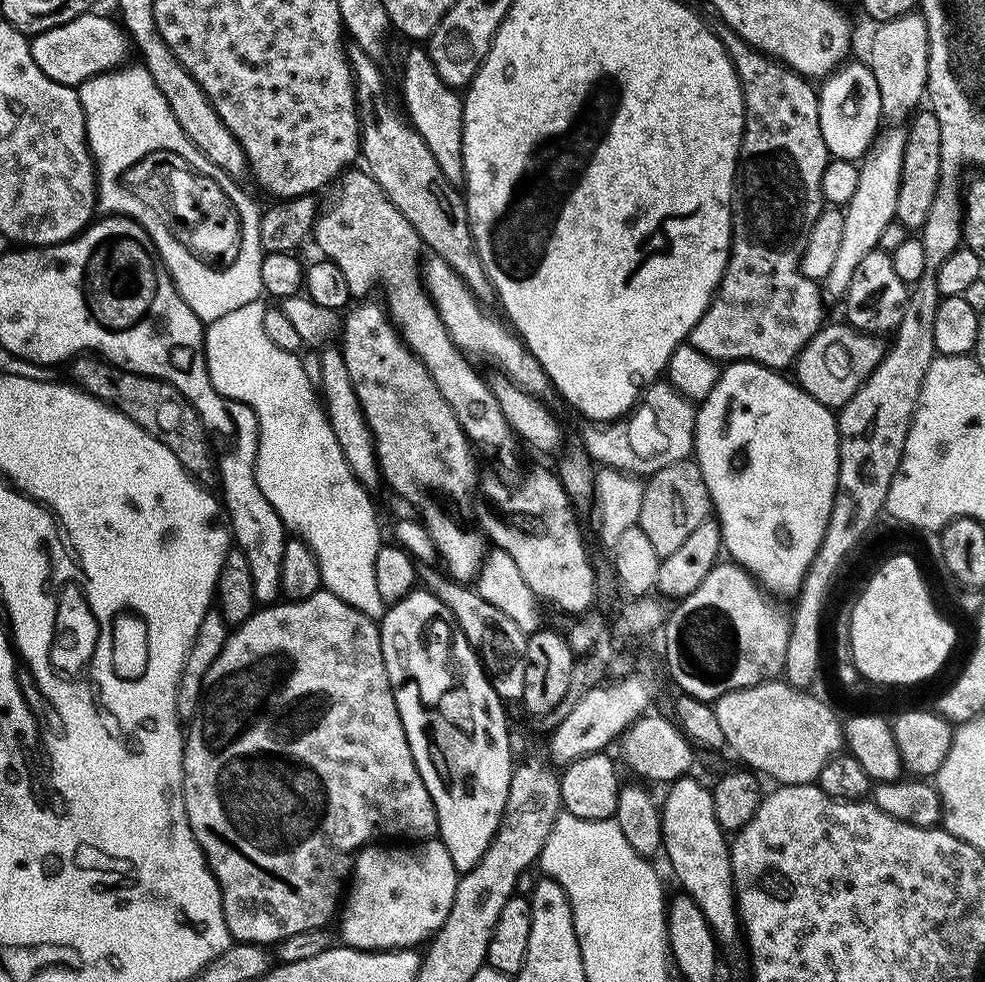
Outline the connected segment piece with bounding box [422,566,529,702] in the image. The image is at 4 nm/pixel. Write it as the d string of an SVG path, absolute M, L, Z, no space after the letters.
M432 566L423 569L423 587L439 598L443 604L451 607L457 622L460 623L460 629L468 635L470 646L483 664L490 686L496 691L501 702L523 701L526 690L526 646L529 633L518 630L518 625L511 618L506 618L506 614L502 614L498 606L490 606L490 602L474 594L471 587L453 582L447 575L439 576L434 569Z

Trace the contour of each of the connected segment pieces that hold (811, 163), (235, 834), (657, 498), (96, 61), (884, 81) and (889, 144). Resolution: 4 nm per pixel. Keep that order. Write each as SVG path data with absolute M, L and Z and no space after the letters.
M724 23L715 25L716 36L722 42L726 55L734 66L736 76L744 90L744 136L740 140L740 159L736 162L736 182L732 193L732 248L728 251L728 265L724 267L724 277L720 280L720 286L716 289L716 294L712 298L708 309L702 314L702 318L692 327L692 333L687 338L687 343L692 344L702 354L706 354L717 362L731 362L734 360L753 360L755 364L761 364L767 368L777 370L788 370L796 363L796 356L810 342L810 338L815 332L820 331L825 323L824 300L822 288L819 283L810 278L806 278L800 270L800 260L806 250L806 242L818 214L824 211L824 195L822 194L822 174L826 174L826 166L830 159L828 147L822 138L822 126L820 125L820 98L815 87L811 88L809 81L803 76L789 68L787 64L782 64L778 60L759 52L754 46L750 46L734 30L730 30Z
M321 590L305 600L273 602L253 611L241 624L229 631L222 654L210 666L204 679L200 705L186 728L184 741L184 805L190 830L204 852L208 869L220 884L220 897L228 933L241 944L275 946L302 930L328 928L333 923L346 885L354 871L354 861L361 848L375 836L401 836L404 842L423 842L439 833L438 814L422 774L418 774L410 754L410 742L394 702L386 662L382 658L380 626L373 617L354 610L333 592Z
M689 458L674 462L670 466L662 466L662 470L647 477L642 494L642 510L638 527L643 530L644 536L648 540L648 548L655 555L663 558L674 554L674 550L678 550L678 546L682 546L682 542L686 542L686 538L690 538L691 532L698 526L702 526L702 522L709 519L713 512L712 499L706 490L706 478L702 478L702 470L696 465L695 459Z
M96 10L87 12L62 26L54 26L31 37L34 62L38 62L40 69L54 82L79 86L125 63L124 55L128 48L130 50L128 36L113 17L112 21L110 17L99 16L98 13Z
M913 10L907 12L905 16L885 20L877 28L880 29L872 36L872 53L866 57L866 60L874 74L874 79L878 82L878 94L882 98L883 115L887 119L888 116L892 119L889 121L900 122L900 119L903 121L905 117L915 113L921 107L928 90L928 31L926 30L926 22L919 11Z
M900 126L888 127L879 133L878 139L868 149L868 155L863 157L858 168L854 198L850 198L850 202L843 205L844 221L842 238L838 242L838 254L834 258L834 266L830 266L830 274L822 282L823 291L829 297L832 295L840 298L845 295L858 262L861 262L866 254L879 249L883 231L886 230L886 226L890 226L892 221L895 221L906 131Z

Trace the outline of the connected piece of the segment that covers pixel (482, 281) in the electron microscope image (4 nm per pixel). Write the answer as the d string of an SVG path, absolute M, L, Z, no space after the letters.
M352 46L348 48L348 65L352 68L352 81L356 87L356 112L360 116L360 150L362 164L367 172L382 186L386 198L402 210L406 222L418 230L425 249L433 257L446 262L466 282L477 300L488 306L496 300L496 291L478 258L474 246L474 234L468 221L468 205L461 189L451 184L442 174L434 154L430 154L426 142L402 115L401 109L388 101L388 84L384 72L379 68L377 57L366 54L366 50Z

